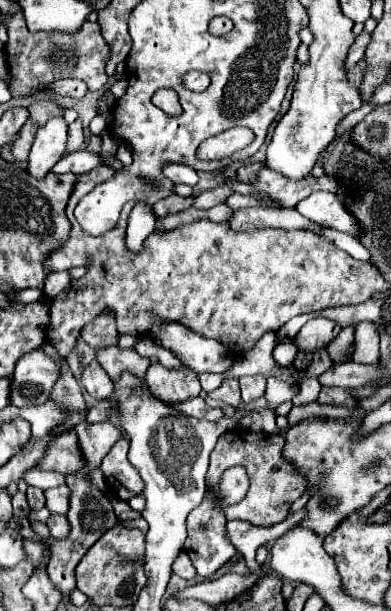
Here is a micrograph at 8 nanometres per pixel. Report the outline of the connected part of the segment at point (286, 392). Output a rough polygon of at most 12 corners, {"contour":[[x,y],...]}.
{"contour":[[267,380],[263,410],[275,408],[295,396],[295,390],[281,380]]}

